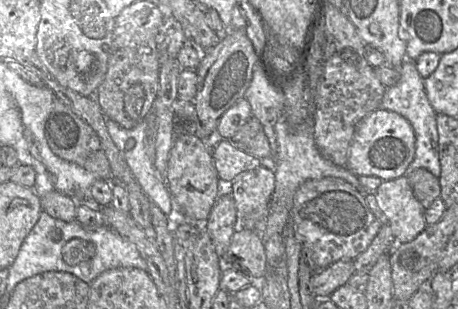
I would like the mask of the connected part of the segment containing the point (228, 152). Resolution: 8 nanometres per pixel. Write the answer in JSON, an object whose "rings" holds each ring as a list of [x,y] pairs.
{"rings":[[[228,139],[219,140],[211,148],[219,178],[233,181],[236,176],[260,165],[258,157],[235,147]]]}

